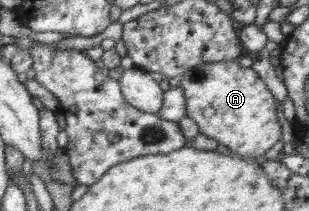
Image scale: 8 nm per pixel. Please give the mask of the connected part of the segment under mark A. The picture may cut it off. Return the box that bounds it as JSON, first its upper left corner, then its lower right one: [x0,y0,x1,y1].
[180,61,281,159]

